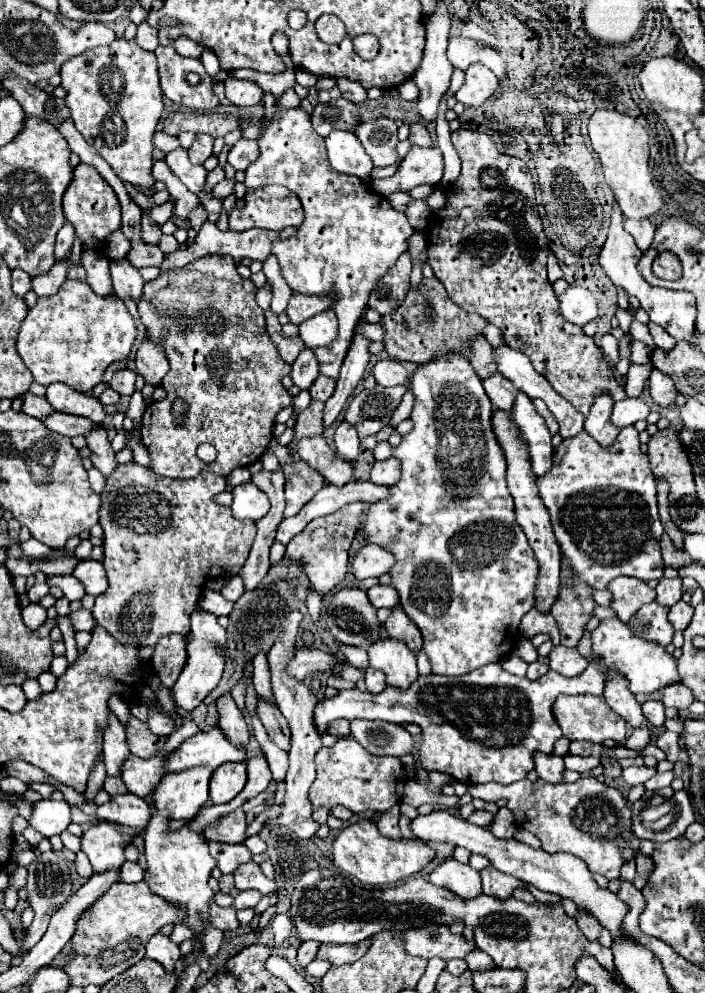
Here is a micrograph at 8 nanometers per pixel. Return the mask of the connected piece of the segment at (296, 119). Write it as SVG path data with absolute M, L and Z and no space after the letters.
M300 107L288 111L278 109L272 123L264 127L264 135L258 139L258 145L260 145L260 159L246 169L244 185L248 189L260 189L266 185L284 185L290 191L294 191L302 203L304 209L302 225L296 229L292 237L276 239L272 243L272 255L278 259L282 277L286 279L292 291L298 291L302 295L332 297L332 311L338 317L338 337L326 347L316 347L314 355L318 359L320 373L336 379L342 361L348 353L348 347L352 343L354 329L360 323L360 317L368 303L368 295L376 285L376 279L384 275L384 271L388 271L388 267L392 267L392 263L396 263L396 259L408 249L408 239L412 237L414 227L408 223L408 217L404 213L390 207L386 197L380 197L378 193L370 191L358 177L336 173L330 167L324 137L312 131L310 117Z

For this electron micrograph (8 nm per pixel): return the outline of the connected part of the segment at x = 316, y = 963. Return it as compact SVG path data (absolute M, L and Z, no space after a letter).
M314 959L314 961L306 967L306 973L308 973L308 975L314 975L314 977L322 977L322 975L328 971L328 967L332 967L332 963L330 963L330 961Z

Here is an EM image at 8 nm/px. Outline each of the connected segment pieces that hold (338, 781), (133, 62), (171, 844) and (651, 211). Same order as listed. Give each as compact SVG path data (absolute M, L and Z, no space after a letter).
M352 737L340 739L332 747L322 747L316 753L316 773L316 781L310 789L312 807L324 807L330 811L334 805L342 805L356 815L388 811L392 805L400 803L404 783L408 781L398 757L376 757Z
M114 39L106 47L96 47L92 51L86 51L84 55L78 55L76 59L70 59L64 63L62 71L62 87L68 91L66 103L72 111L74 127L104 155L104 159L112 165L112 169L120 175L122 181L136 185L146 197L154 195L154 183L152 177L152 137L156 131L156 125L160 121L164 103L162 103L162 89L158 83L158 67L156 67L156 55L140 49L136 41L126 39Z
M156 811L148 823L144 833L146 841L146 861L148 871L144 873L144 881L152 887L152 891L170 903L182 903L188 907L186 925L196 931L196 939L202 939L202 929L208 927L208 921L202 917L208 915L208 901L214 897L212 889L208 887L208 879L216 861L208 853L208 841L192 831L190 827L170 829L170 815L168 811Z
M596 111L588 123L588 135L594 151L600 157L606 185L614 191L616 203L620 205L622 213L628 219L646 219L656 215L664 205L664 197L654 187L648 171L650 137L646 129L640 123L636 123L630 115L622 115L616 111Z

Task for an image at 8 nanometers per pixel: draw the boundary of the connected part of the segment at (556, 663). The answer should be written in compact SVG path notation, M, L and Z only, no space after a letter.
M558 645L558 647L552 649L548 659L550 659L550 669L558 671L564 677L568 677L568 675L580 675L588 667L588 661L574 647Z

